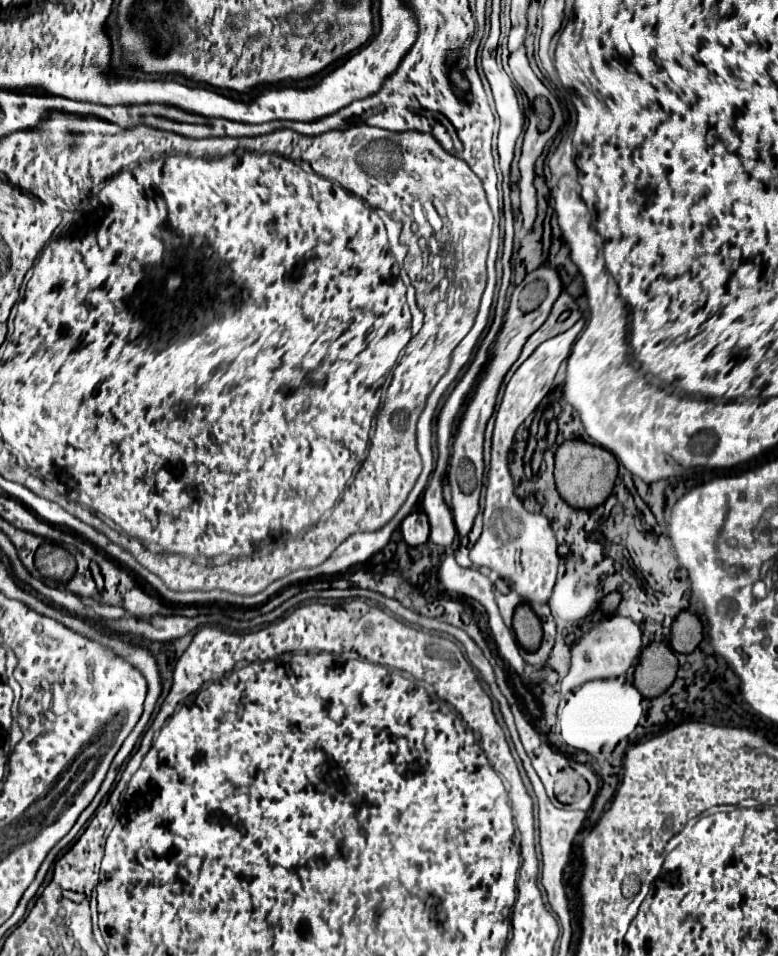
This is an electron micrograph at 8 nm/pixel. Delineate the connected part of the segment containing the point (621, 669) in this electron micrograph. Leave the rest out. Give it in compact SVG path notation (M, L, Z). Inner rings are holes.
M620 614L606 616L604 620L596 622L574 646L572 646L572 666L568 676L562 682L562 692L568 692L576 686L582 686L596 678L616 678L628 672L640 656L642 650L642 632L640 628Z

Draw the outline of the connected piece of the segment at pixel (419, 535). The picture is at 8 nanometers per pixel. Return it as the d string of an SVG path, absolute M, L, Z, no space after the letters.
M424 512L408 514L400 524L400 532L402 532L402 538L408 546L426 544L428 536L430 536L430 524L428 524L426 514Z

